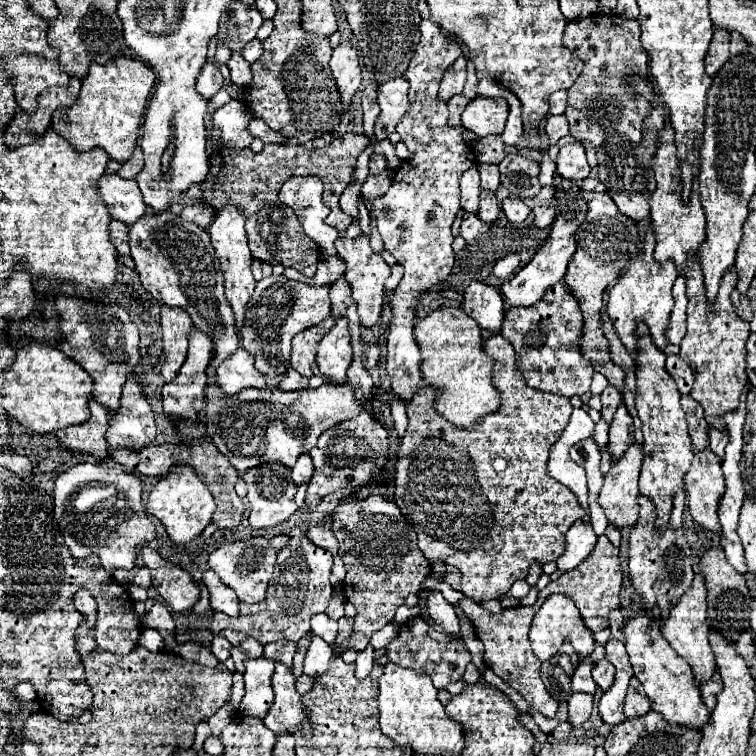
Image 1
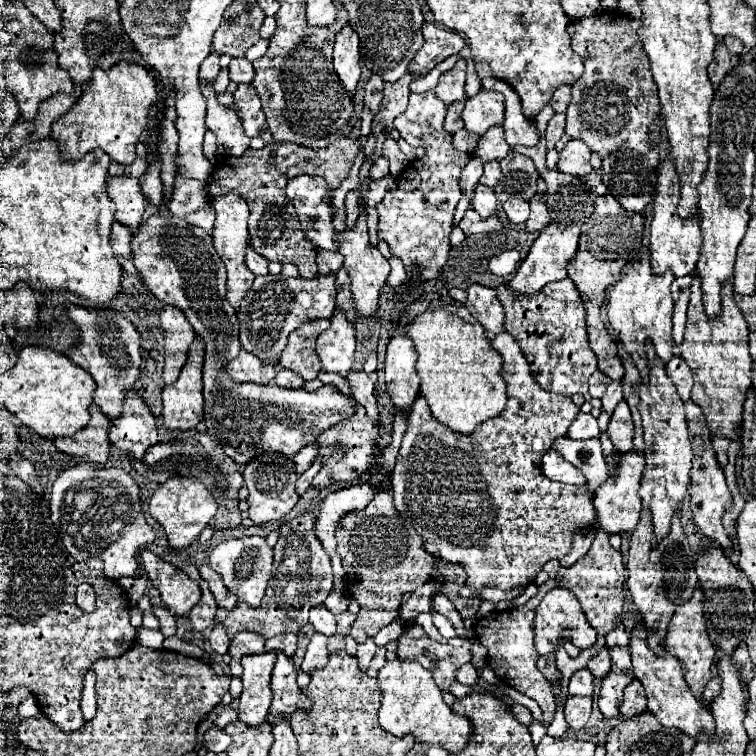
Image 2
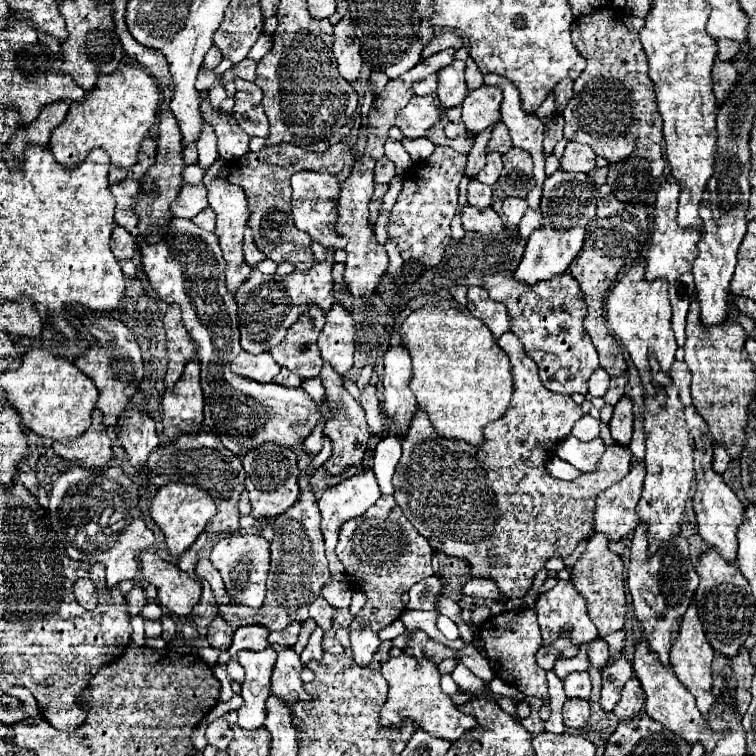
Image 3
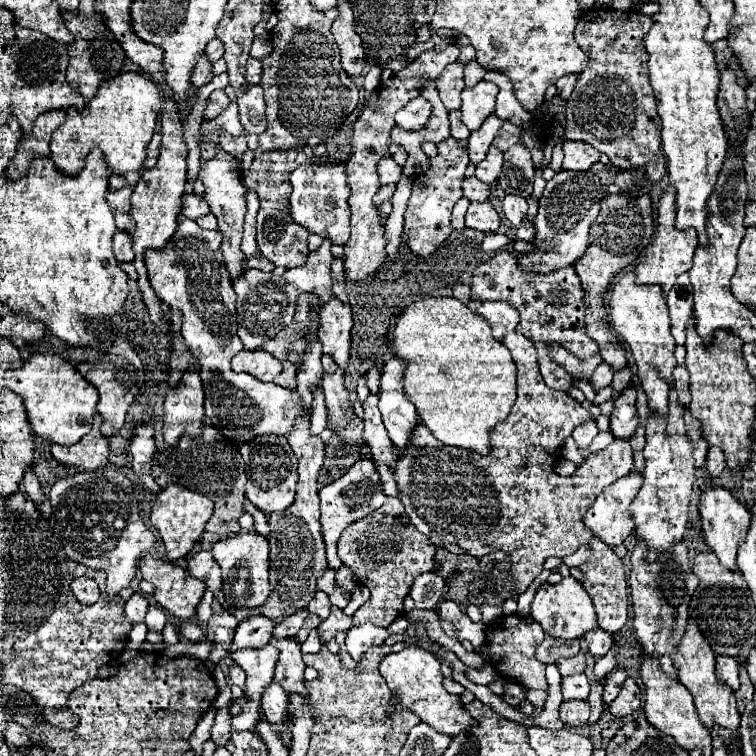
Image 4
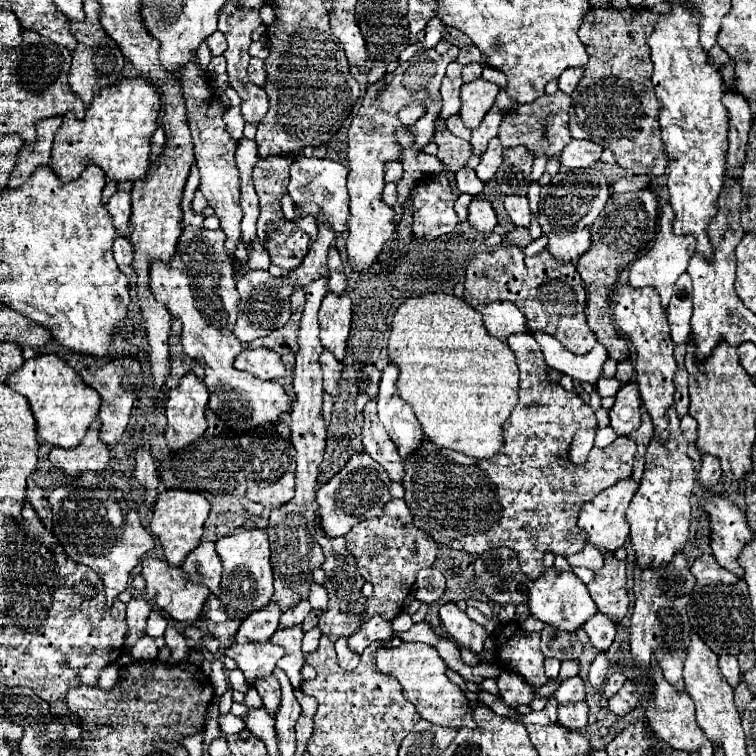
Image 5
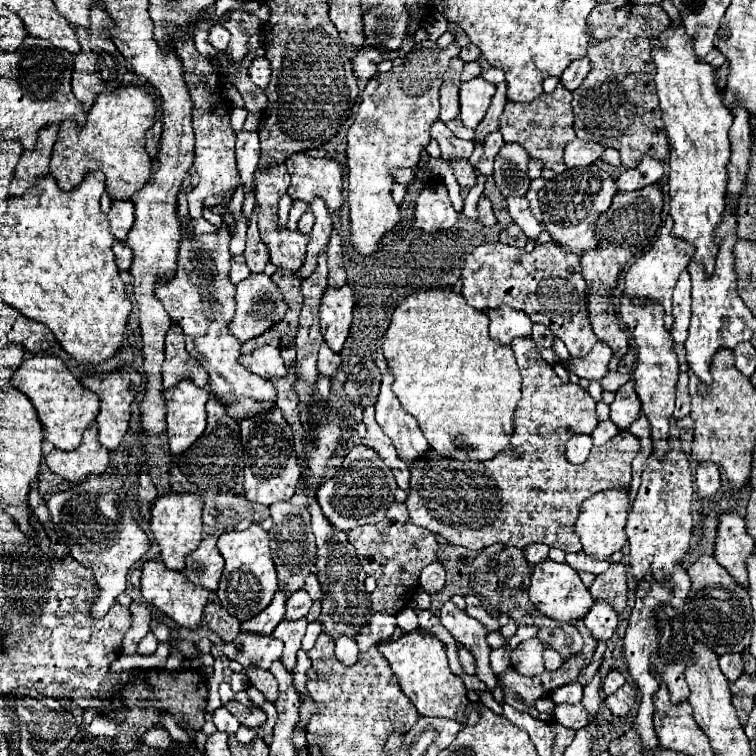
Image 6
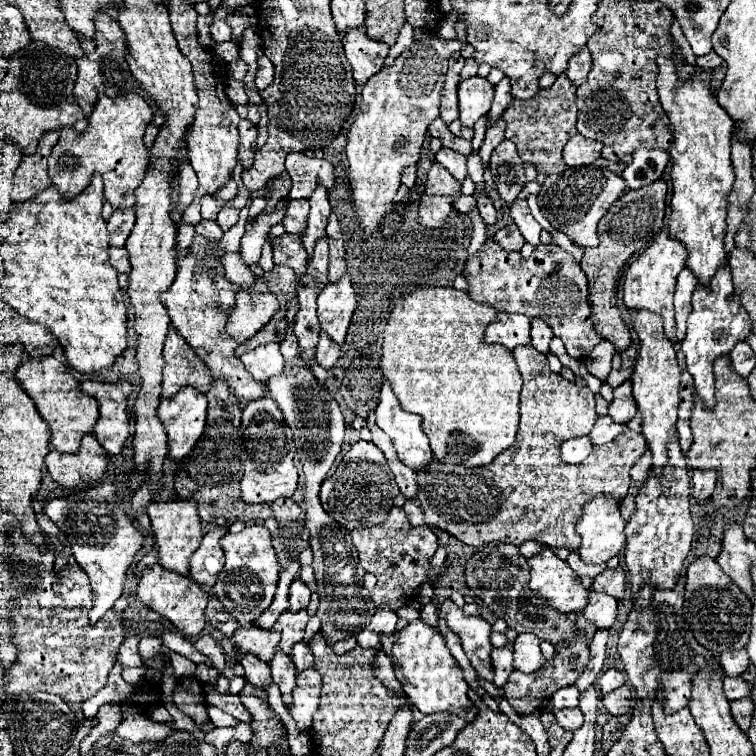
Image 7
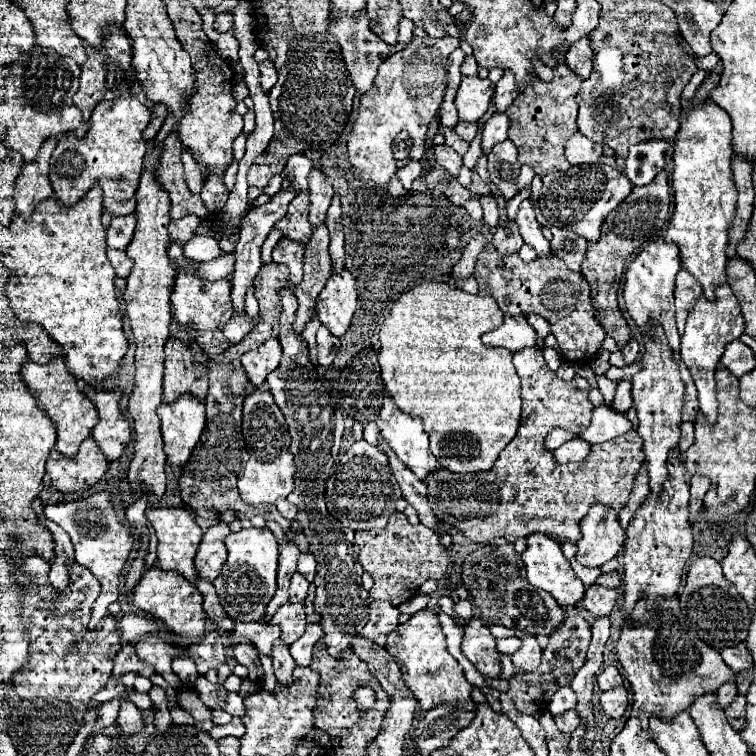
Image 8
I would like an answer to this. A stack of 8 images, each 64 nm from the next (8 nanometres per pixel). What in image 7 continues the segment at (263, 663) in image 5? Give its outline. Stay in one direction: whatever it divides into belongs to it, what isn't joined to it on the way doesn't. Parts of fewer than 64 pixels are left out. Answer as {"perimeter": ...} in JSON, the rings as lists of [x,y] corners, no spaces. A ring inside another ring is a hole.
{"perimeter":[[[256,626],[238,628],[232,638],[226,638],[222,648],[232,660],[240,660],[246,654],[258,656],[262,662],[270,664],[280,642],[280,634],[274,630],[262,630]]]}

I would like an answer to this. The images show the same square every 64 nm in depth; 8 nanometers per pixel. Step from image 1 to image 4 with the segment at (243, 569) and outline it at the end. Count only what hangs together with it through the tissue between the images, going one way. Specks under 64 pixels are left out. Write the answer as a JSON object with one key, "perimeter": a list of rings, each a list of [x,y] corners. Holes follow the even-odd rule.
{"perimeter":[[[236,534],[224,538],[212,548],[214,560],[220,564],[224,580],[224,596],[232,608],[258,608],[270,596],[268,584],[268,540],[260,534]]]}

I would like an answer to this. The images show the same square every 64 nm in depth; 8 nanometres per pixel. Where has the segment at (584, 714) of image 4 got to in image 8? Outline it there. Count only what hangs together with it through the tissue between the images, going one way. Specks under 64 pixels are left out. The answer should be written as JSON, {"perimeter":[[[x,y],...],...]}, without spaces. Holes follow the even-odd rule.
{"perimeter":[[[574,710],[562,712],[560,716],[556,716],[556,726],[558,726],[562,732],[572,734],[572,732],[580,726],[580,714],[574,712]]]}

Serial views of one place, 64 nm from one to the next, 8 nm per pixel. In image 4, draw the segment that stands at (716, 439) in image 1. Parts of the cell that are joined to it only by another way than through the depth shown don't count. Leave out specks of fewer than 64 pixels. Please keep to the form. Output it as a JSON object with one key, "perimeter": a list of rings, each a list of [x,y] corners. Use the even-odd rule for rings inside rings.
{"perimeter":[[[710,448],[708,452],[708,460],[706,460],[706,472],[712,480],[716,480],[720,476],[720,472],[726,468],[726,458],[724,458],[724,452],[720,448]]]}

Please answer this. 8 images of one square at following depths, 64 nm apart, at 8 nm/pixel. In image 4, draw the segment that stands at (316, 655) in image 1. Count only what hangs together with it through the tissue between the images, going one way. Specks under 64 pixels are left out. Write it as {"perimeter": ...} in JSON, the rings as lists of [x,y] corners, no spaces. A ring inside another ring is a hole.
{"perimeter":[[[312,630],[310,632],[310,636],[308,636],[308,640],[302,644],[302,652],[304,654],[316,654],[316,652],[320,652],[320,636],[318,636],[318,630]]]}

